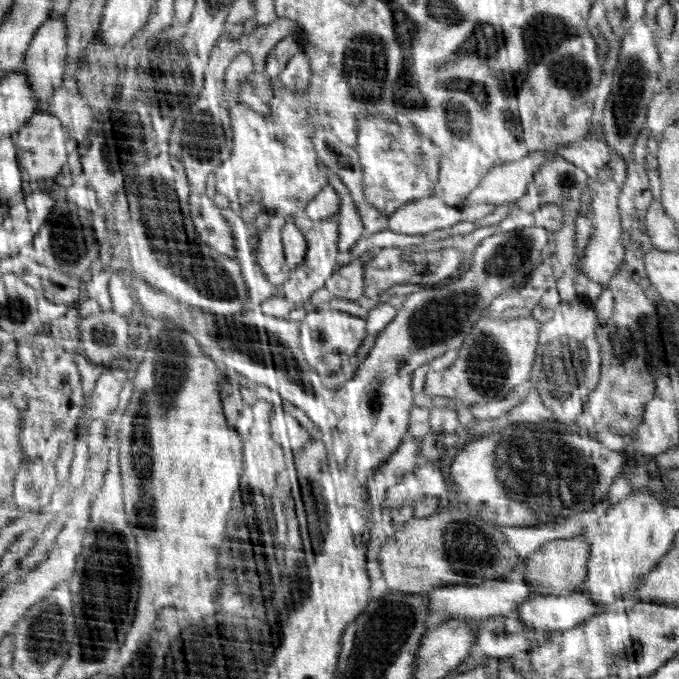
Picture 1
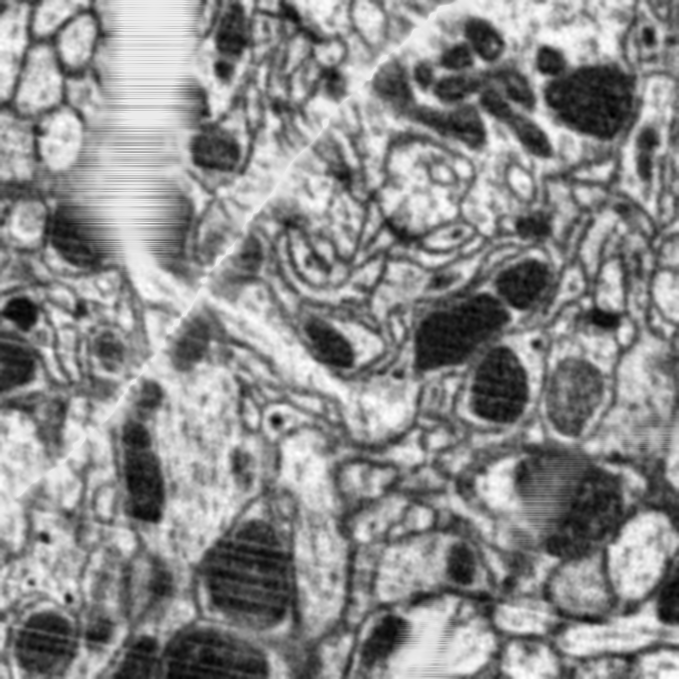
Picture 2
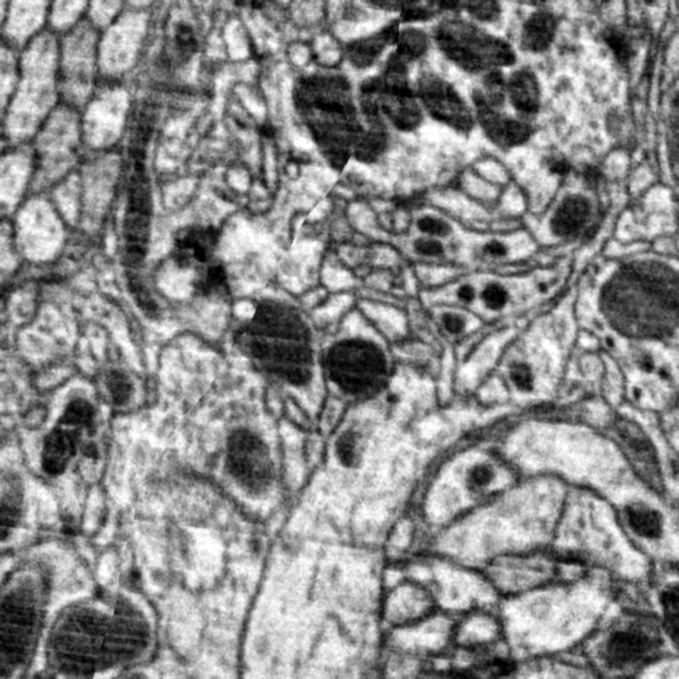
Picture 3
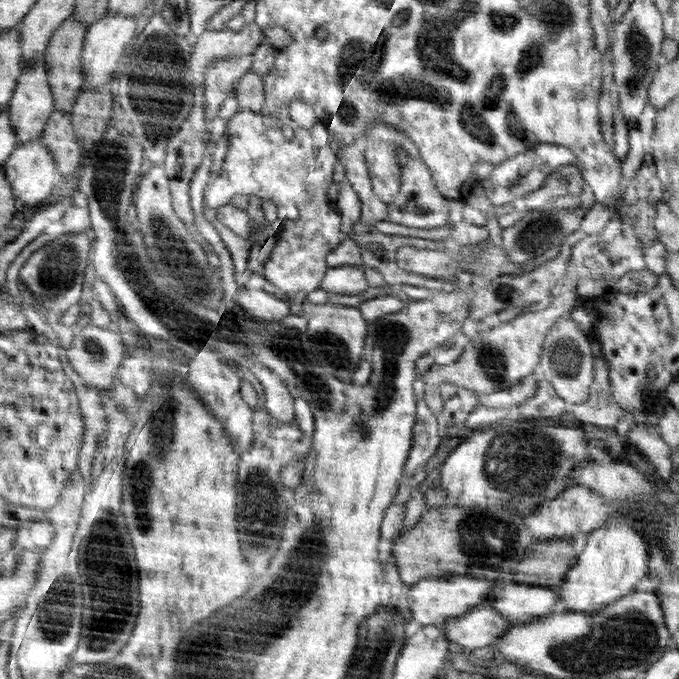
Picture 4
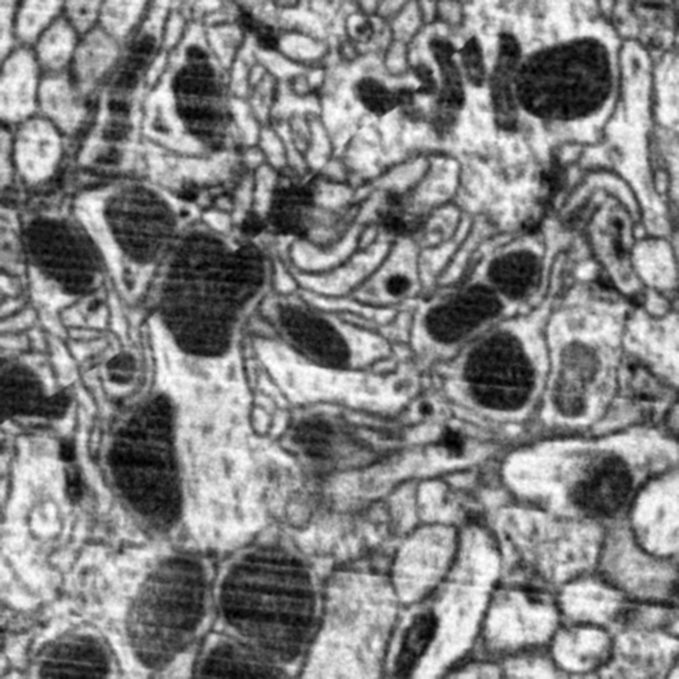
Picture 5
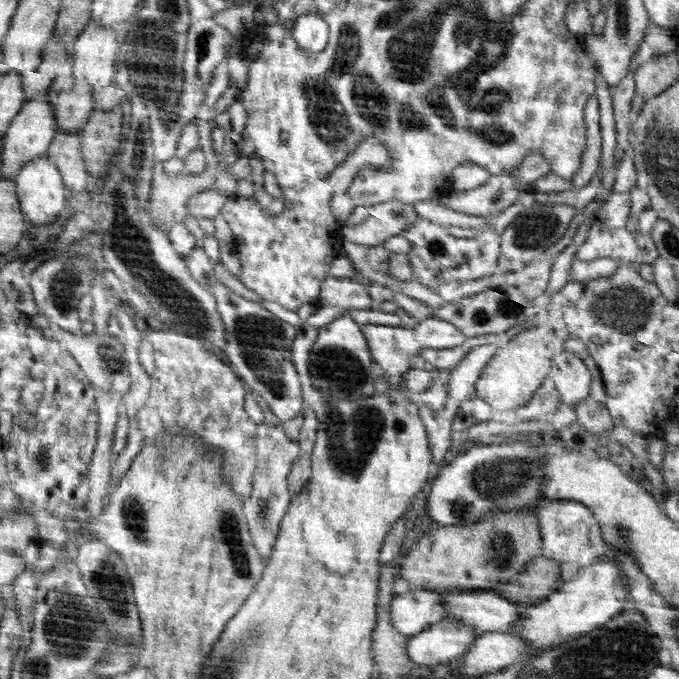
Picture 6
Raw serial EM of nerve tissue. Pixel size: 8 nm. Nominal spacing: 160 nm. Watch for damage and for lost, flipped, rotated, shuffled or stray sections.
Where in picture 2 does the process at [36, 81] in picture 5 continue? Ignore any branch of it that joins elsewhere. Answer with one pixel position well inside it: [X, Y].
[41, 88]

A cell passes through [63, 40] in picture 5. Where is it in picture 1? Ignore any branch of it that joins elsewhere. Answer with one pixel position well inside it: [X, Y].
[46, 59]

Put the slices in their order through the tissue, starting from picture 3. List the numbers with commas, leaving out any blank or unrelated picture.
3, 6, 4, 1, 2, 5

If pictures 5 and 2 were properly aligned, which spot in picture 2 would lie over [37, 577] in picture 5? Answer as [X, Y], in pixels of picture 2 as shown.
[19, 546]

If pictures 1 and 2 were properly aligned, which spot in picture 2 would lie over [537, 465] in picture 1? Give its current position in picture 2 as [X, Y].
[541, 488]

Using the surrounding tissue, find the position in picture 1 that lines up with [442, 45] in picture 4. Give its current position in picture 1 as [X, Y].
[437, 54]

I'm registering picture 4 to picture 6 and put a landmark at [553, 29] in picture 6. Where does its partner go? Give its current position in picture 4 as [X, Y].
[567, 24]

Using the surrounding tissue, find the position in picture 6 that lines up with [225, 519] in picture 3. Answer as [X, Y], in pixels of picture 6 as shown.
[207, 530]

